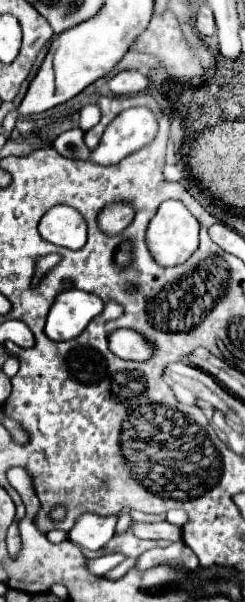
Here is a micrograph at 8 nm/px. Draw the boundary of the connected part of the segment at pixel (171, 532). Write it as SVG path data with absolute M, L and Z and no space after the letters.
M167 521L159 523L131 523L133 533L139 539L146 540L176 540L182 539L182 528Z

